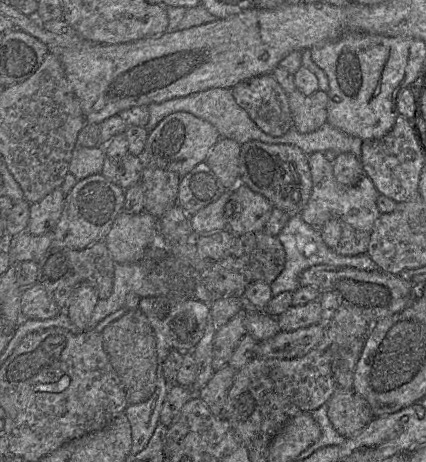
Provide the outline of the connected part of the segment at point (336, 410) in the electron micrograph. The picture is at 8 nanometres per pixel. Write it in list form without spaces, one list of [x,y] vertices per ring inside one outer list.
[[[337,386],[327,406],[333,428],[345,439],[356,436],[375,418],[368,402],[352,389]]]

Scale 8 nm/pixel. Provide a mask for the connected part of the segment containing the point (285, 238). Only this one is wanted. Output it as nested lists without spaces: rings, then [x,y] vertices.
[[[301,214],[289,219],[277,236],[285,251],[285,265],[280,275],[270,284],[272,296],[282,292],[294,292],[300,287],[299,277],[308,268],[316,265],[331,265],[336,267],[351,267],[364,271],[374,271],[378,266],[367,254],[343,256],[330,249],[323,241],[321,232],[305,223]]]

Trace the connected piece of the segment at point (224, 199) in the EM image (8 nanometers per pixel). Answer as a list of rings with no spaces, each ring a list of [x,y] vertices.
[[[226,190],[216,201],[190,217],[195,236],[227,229],[228,221],[224,216],[224,208],[230,199],[231,192],[231,190]]]

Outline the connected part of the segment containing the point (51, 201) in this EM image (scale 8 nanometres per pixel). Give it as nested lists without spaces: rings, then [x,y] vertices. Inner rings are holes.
[[[56,188],[43,199],[30,205],[27,231],[33,235],[51,232],[63,211],[66,195]]]

